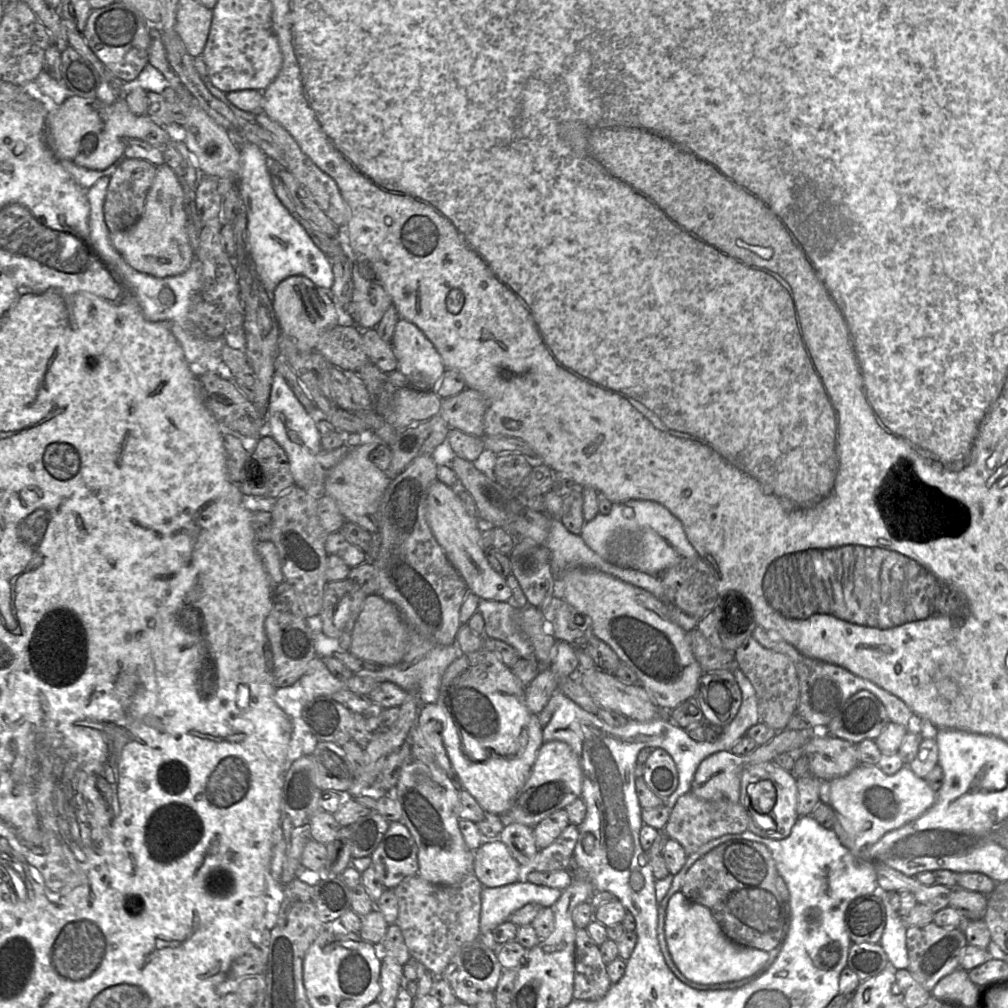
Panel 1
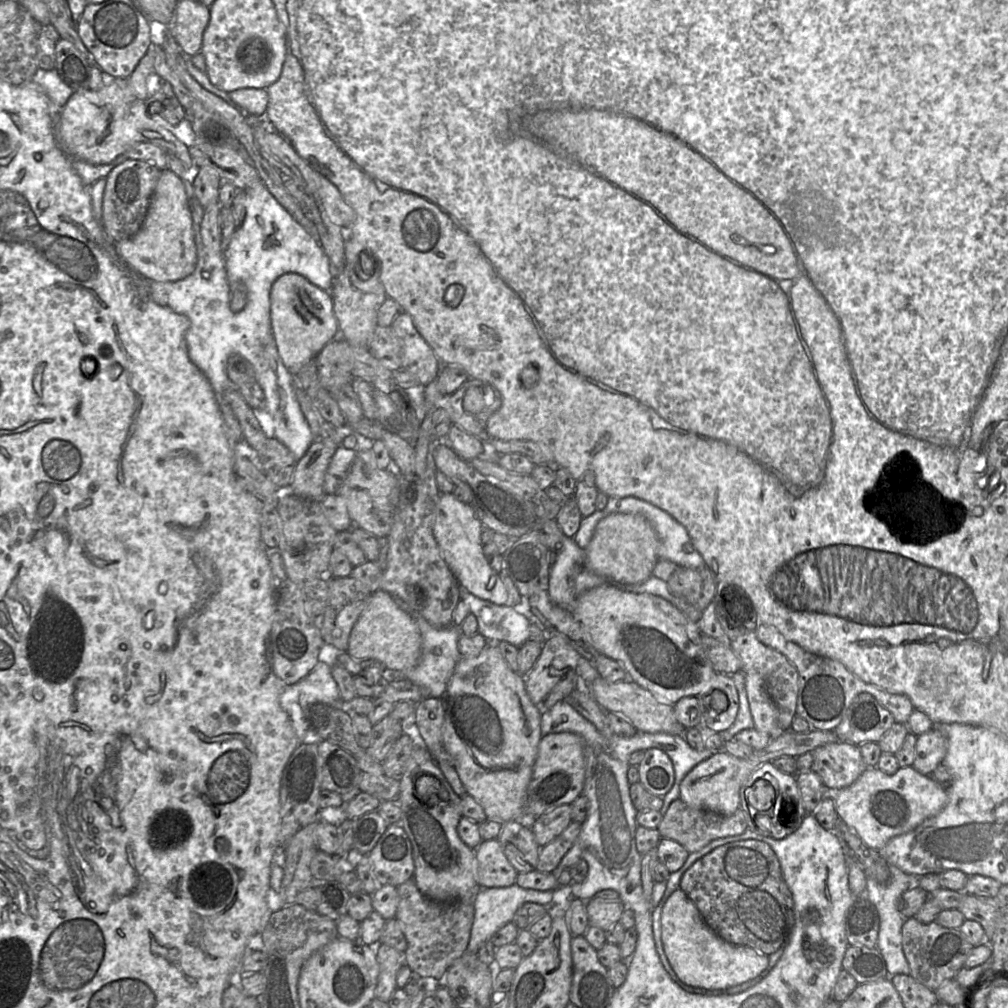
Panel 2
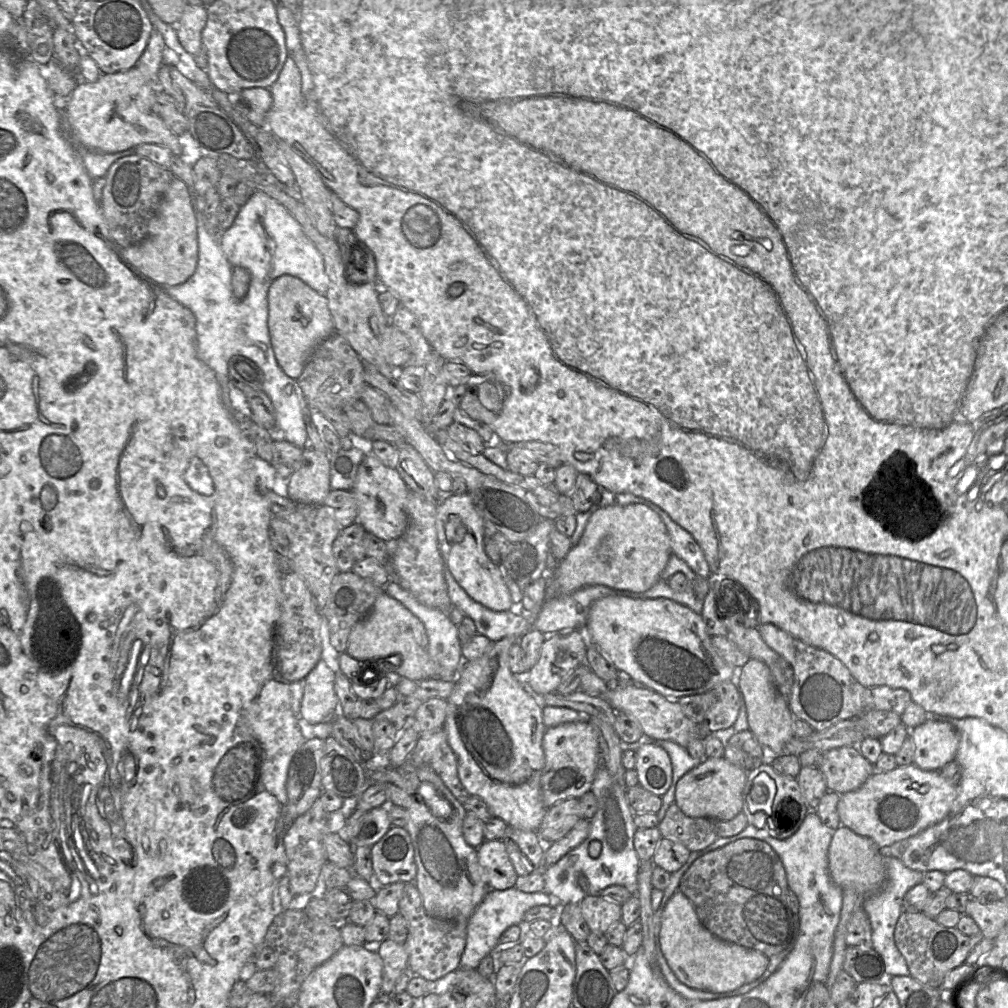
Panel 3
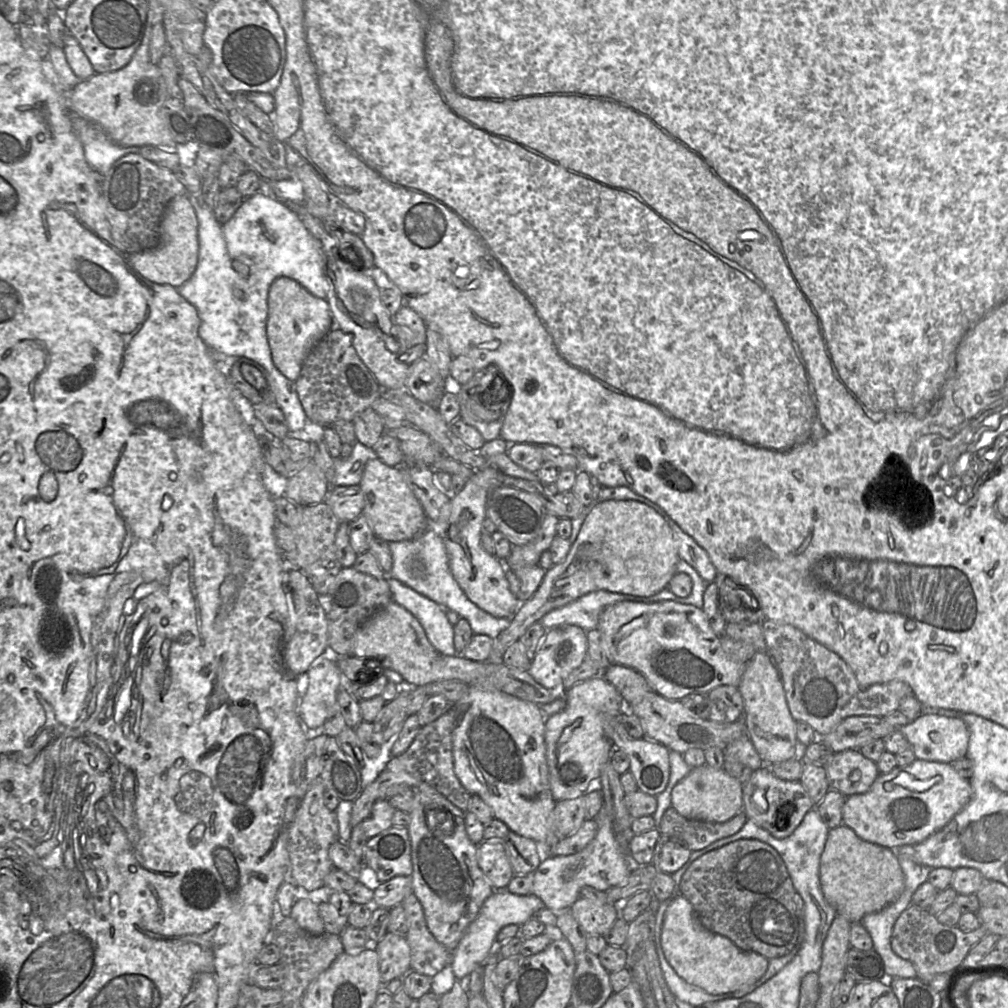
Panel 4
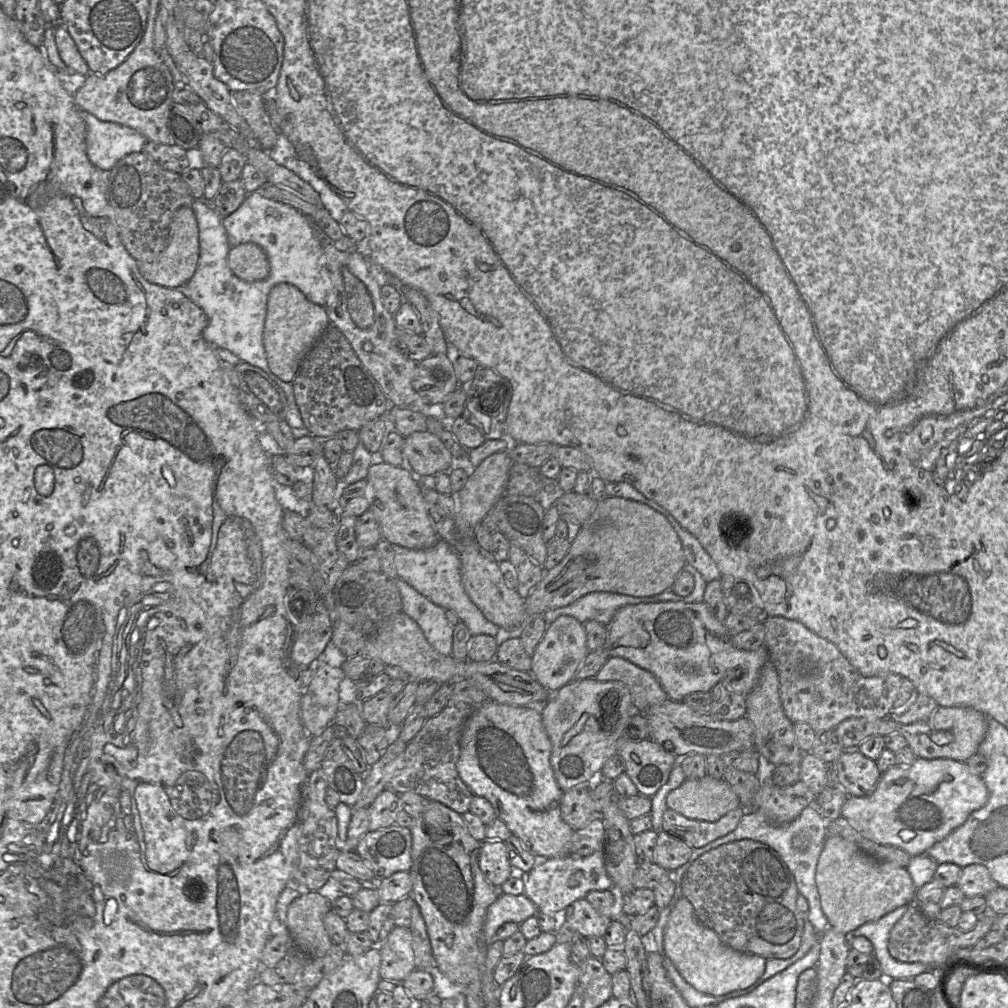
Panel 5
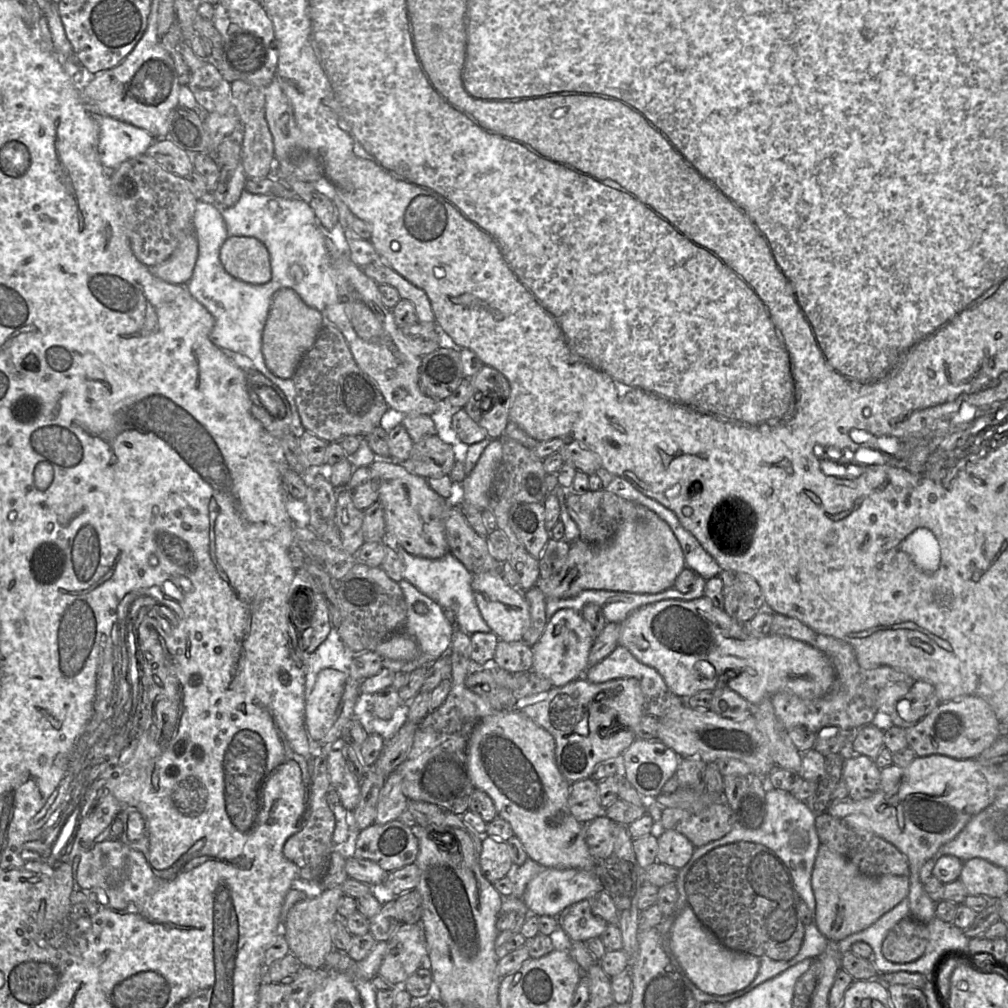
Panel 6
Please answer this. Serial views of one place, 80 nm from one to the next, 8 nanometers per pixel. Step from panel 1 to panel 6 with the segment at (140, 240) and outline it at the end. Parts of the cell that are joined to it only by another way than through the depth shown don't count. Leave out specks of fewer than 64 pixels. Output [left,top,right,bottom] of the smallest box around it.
[149,224,198,285]

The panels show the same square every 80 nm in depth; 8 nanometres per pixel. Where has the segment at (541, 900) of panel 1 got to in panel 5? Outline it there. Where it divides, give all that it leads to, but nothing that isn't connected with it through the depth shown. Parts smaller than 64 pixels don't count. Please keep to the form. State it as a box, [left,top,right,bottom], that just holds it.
[482,892,537,945]

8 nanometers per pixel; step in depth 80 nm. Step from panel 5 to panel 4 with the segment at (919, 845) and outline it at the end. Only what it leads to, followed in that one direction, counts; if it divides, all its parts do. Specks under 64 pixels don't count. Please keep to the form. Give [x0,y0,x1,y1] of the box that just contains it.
[842,759,971,850]

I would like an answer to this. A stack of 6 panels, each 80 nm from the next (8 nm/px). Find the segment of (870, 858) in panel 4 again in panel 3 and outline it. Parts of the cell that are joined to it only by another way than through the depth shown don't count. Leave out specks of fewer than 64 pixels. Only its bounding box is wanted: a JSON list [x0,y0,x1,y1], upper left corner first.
[828,825,886,895]

